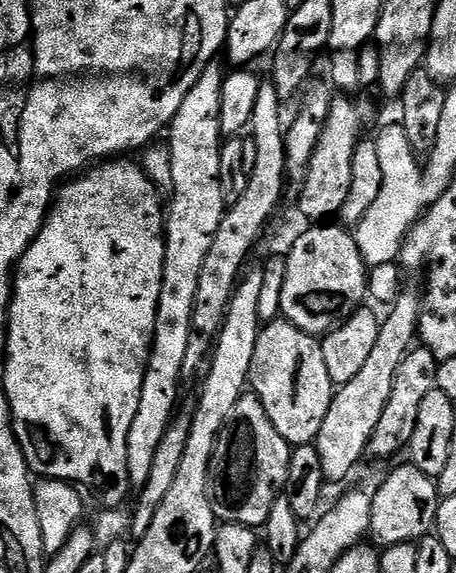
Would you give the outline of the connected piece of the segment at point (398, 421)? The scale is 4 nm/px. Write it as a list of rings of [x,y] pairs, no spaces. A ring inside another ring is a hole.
[[[415,346],[400,361],[400,369],[396,369],[396,377],[392,381],[392,393],[388,397],[388,405],[384,405],[384,413],[380,413],[380,422],[366,446],[366,455],[374,459],[388,459],[397,451],[405,452],[412,441],[412,433],[416,433],[416,421],[420,419],[420,404],[428,393],[435,391],[437,359],[427,347]]]

